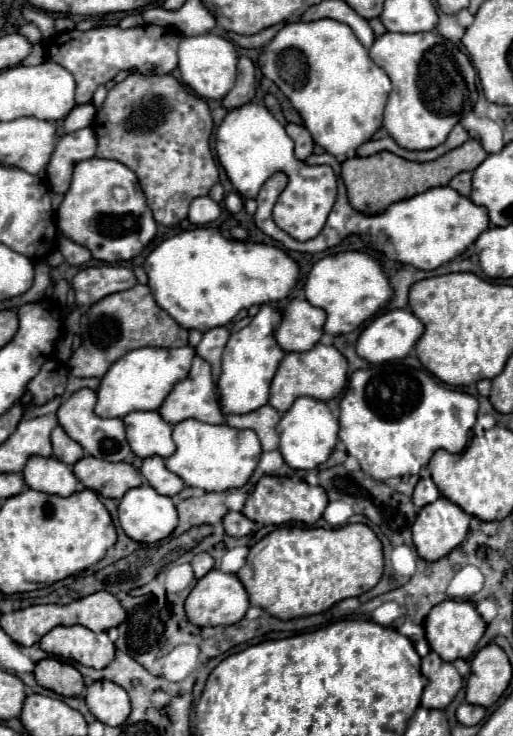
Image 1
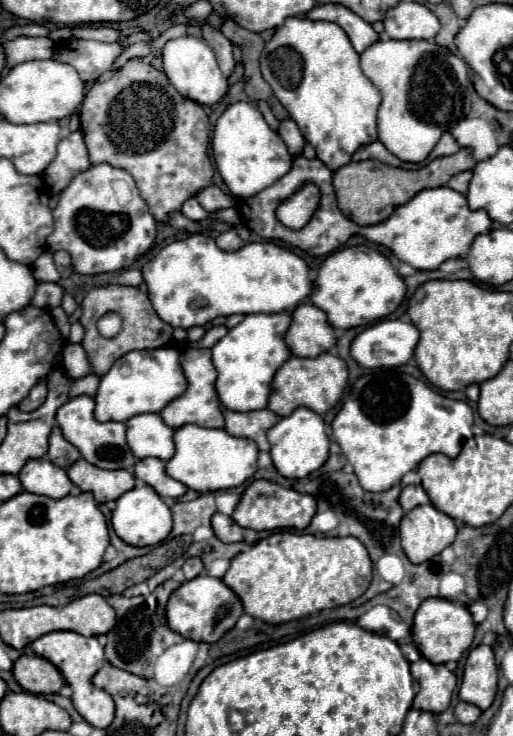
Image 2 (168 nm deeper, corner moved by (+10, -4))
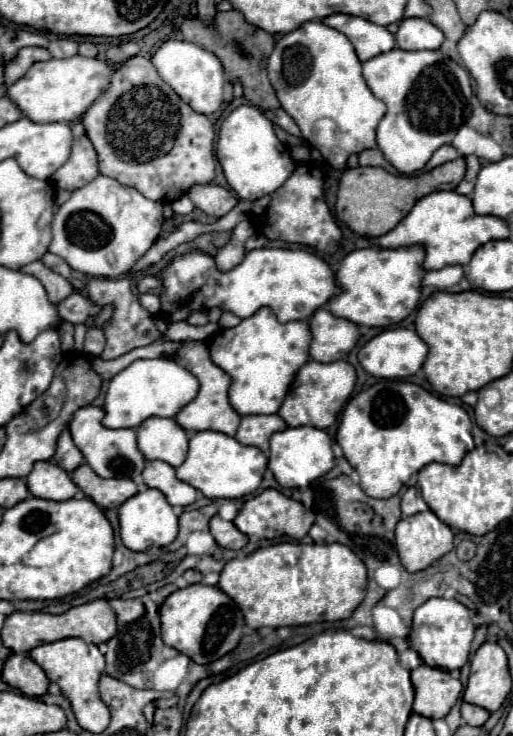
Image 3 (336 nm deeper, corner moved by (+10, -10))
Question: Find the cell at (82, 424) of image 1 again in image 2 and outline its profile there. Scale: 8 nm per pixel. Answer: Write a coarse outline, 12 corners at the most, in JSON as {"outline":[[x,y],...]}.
{"outline":[[94,399],[64,403],[56,423],[80,455],[102,469],[136,459],[126,425],[94,419]]}

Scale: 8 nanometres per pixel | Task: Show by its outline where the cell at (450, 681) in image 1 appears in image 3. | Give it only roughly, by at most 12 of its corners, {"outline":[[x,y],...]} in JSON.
{"outline":[[411,671],[414,713],[442,719],[462,693],[448,671]]}

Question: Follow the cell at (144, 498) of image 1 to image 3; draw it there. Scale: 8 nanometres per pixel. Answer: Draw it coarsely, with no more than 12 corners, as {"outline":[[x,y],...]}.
{"outline":[[158,489],[120,507],[120,537],[132,551],[166,547],[178,517]]}

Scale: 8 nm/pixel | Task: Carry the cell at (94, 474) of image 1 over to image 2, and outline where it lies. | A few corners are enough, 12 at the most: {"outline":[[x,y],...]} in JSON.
{"outline":[[80,459],[68,477],[96,503],[116,501],[134,487],[134,475]]}

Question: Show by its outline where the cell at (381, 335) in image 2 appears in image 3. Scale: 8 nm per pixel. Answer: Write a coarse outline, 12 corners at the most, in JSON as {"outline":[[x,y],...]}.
{"outline":[[386,329],[360,351],[380,379],[420,371],[428,345],[412,329]]}

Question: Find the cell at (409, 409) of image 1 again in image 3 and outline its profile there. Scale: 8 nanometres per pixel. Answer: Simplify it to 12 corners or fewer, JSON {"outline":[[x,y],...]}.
{"outline":[[414,383],[348,401],[336,441],[388,499],[428,463],[458,465],[472,420]]}

